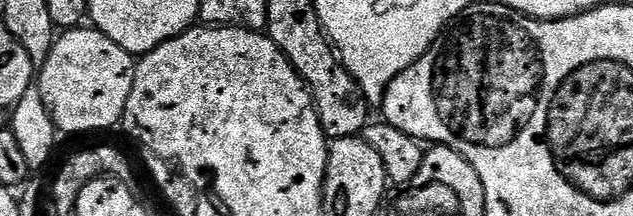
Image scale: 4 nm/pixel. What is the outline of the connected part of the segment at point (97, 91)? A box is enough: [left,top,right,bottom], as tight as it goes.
[36,26,136,133]

